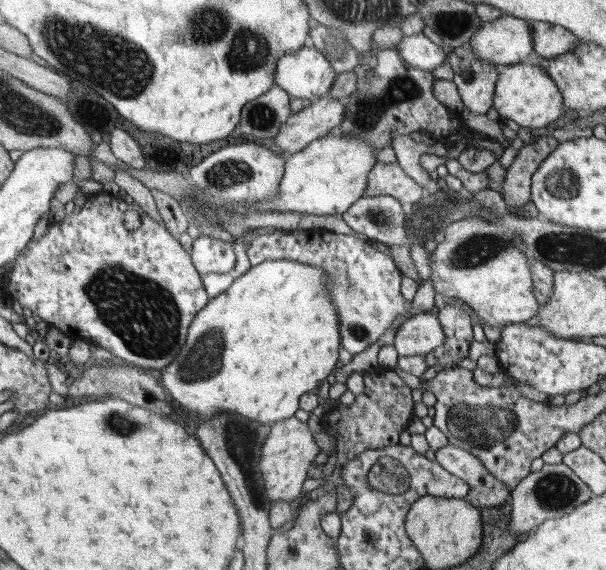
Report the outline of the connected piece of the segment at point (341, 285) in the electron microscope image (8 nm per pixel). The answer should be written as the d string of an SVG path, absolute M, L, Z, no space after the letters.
M322 229L277 230L254 237L247 251L252 266L291 258L328 273L328 295L339 308L339 327L344 349L354 356L378 341L398 315L410 312L411 302L400 299L400 271L388 254L356 236Z

